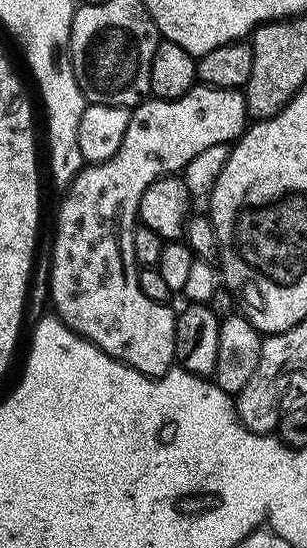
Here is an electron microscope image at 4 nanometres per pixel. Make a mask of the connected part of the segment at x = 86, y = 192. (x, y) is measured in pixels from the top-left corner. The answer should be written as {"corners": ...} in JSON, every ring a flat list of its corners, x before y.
{"corners":[[195,85,187,93,183,93,183,97,178,99,154,99,146,98,145,102,137,104,132,108,130,114,130,123,127,125,126,135,123,137,122,144,119,149,109,160,103,160,101,163,89,163,82,166,81,170,74,175,66,189,65,196,61,199,61,208,57,211,57,232,53,235,53,260,49,263,49,295,53,298,52,310,58,319,63,320,72,331,77,335,82,335,89,343,93,343,100,351,107,353,111,358,118,359,120,363,126,363,127,366,133,367,141,375,150,377,160,377,166,375,175,363,175,325,177,324,177,315,172,311,172,306,164,303,156,303,151,301,151,297,147,297,143,293,143,289,139,289,139,277,137,272,139,264,136,261,135,249,132,248,133,230,138,226,139,201,143,197,143,193,153,184,156,179,166,178,170,173,184,172,185,166,191,161,191,157,195,157,199,153,203,153,203,149,211,149,211,145,234,144,247,130,247,122,250,118,249,110,245,107,245,92,238,89,228,91,227,89,215,89,204,85]]}

